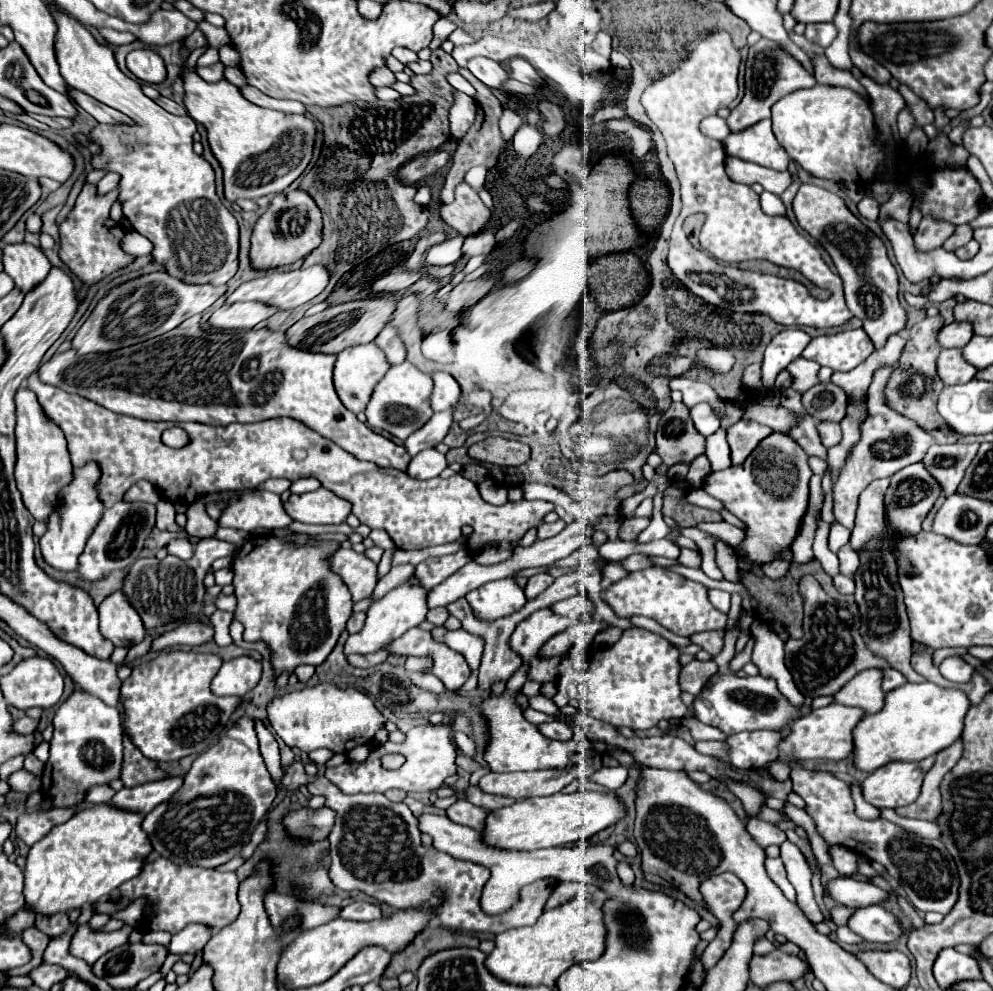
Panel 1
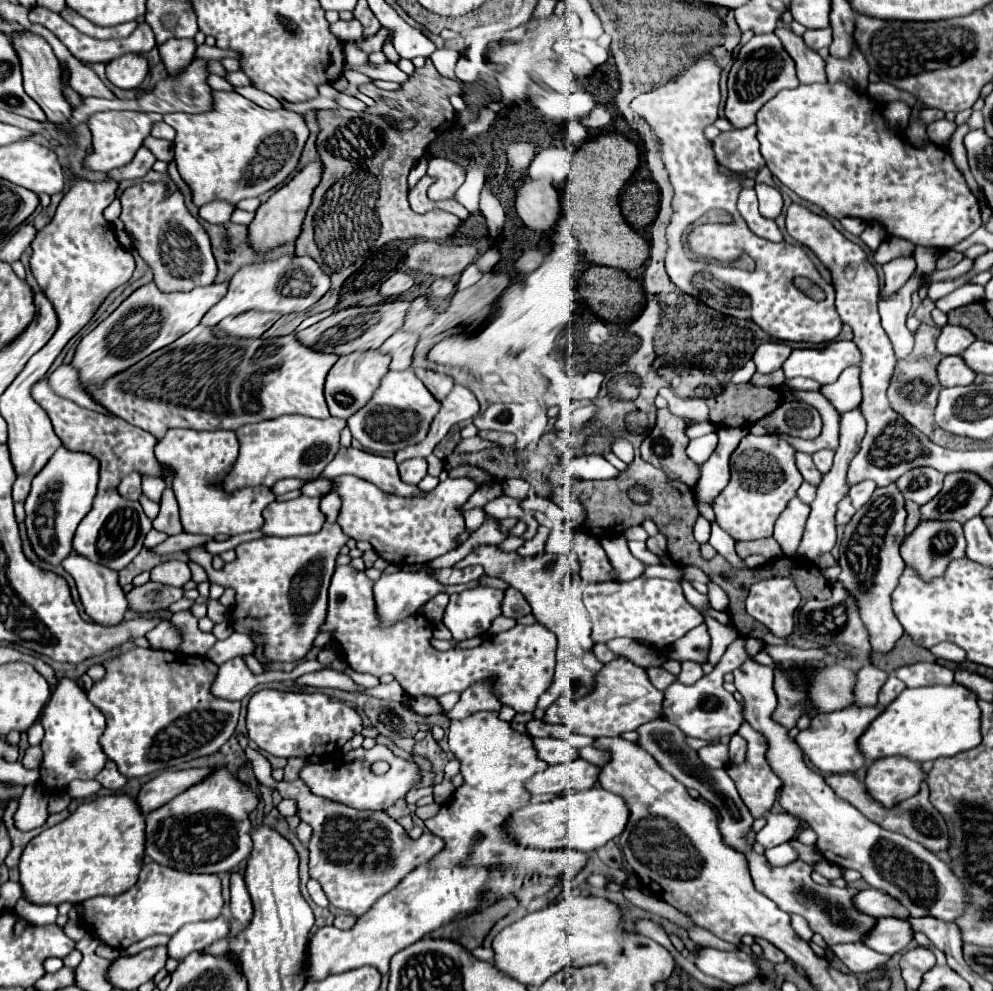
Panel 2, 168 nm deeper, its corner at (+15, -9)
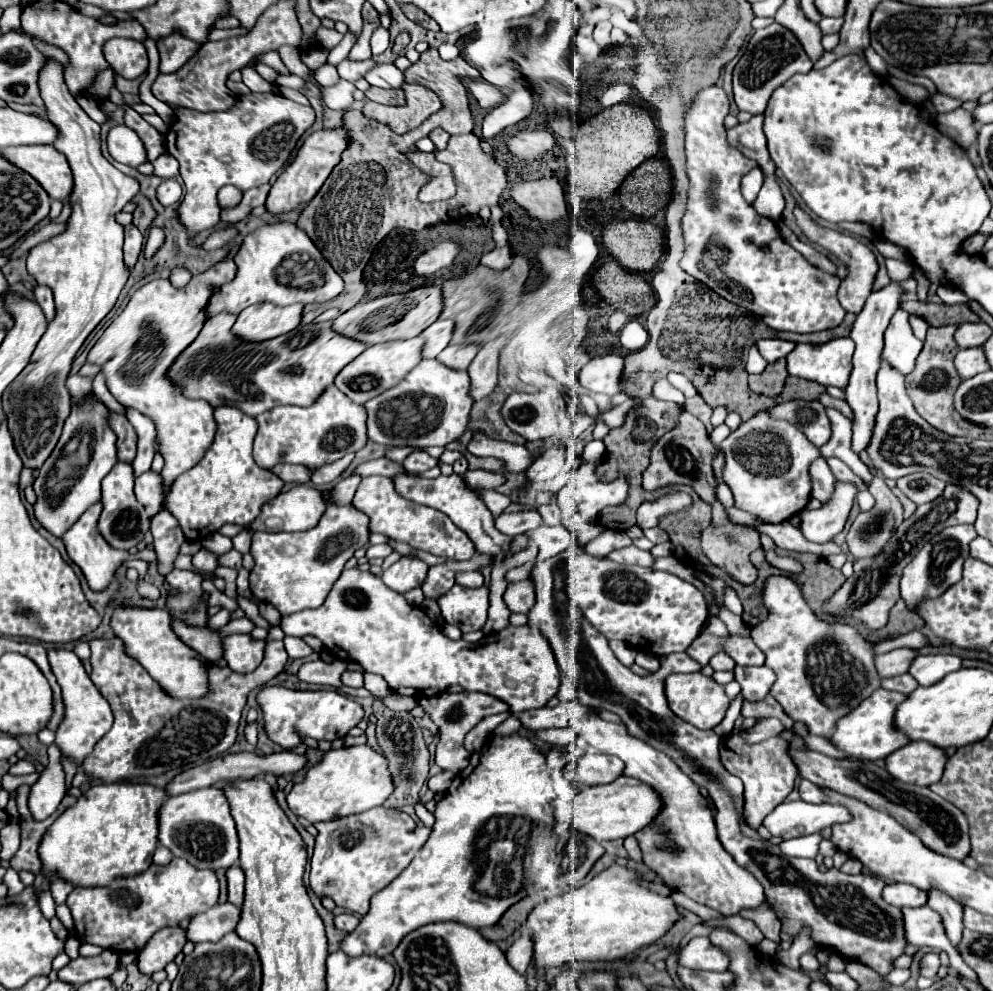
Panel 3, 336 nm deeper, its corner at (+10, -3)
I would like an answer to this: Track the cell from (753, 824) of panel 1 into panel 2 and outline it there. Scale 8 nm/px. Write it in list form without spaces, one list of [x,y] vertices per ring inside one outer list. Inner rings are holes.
[[[767,814],[767,824],[757,832],[757,842],[763,848],[773,848],[777,844],[789,842],[795,838],[799,826],[801,820],[793,818],[791,814]]]

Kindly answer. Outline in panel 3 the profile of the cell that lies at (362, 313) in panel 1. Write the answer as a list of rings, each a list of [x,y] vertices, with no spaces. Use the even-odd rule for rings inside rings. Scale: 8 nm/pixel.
[[[422,286],[414,288],[404,294],[392,294],[392,296],[382,296],[376,300],[366,300],[356,304],[352,310],[340,314],[334,320],[334,330],[356,338],[368,346],[378,344],[378,342],[390,342],[390,340],[406,340],[418,336],[424,328],[434,324],[438,316],[442,314],[442,288],[440,286]]]

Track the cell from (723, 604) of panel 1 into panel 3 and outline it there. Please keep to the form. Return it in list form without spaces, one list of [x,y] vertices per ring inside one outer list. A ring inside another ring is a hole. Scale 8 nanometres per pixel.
[[[718,654],[718,656],[714,656],[714,658],[708,662],[708,666],[712,666],[714,670],[734,670],[736,664],[730,660],[730,656]]]

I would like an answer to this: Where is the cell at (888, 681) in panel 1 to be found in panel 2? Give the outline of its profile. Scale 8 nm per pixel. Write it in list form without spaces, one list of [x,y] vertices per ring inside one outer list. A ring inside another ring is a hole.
[[[891,674],[889,680],[887,680],[887,682],[881,686],[881,690],[879,690],[879,702],[877,702],[877,706],[883,710],[883,708],[885,708],[889,702],[893,702],[903,690],[905,690],[905,684]]]

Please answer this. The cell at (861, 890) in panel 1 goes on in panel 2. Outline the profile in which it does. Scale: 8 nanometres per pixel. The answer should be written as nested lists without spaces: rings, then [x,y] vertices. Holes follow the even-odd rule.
[[[861,890],[853,896],[853,906],[873,918],[883,918],[883,916],[895,916],[895,918],[907,918],[909,912],[899,904],[889,898],[889,894],[881,894],[879,890]]]

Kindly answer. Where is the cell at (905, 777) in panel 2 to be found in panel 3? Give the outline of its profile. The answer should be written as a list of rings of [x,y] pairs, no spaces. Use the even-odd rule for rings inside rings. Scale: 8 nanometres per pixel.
[[[914,740],[886,756],[886,770],[906,784],[930,786],[942,778],[946,762],[948,754],[942,748]]]

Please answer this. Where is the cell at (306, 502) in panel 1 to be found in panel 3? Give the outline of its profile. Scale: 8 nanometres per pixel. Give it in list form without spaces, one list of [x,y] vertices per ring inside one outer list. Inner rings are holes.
[[[298,484],[268,500],[262,506],[260,516],[250,524],[250,528],[266,530],[266,520],[278,518],[282,522],[282,532],[300,532],[314,528],[324,510],[326,508],[320,490],[310,484]]]

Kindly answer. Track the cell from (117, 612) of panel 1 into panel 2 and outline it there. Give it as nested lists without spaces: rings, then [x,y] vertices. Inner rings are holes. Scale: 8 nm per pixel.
[[[73,552],[69,558],[65,558],[65,562],[61,562],[61,566],[75,578],[85,614],[93,622],[97,622],[101,626],[117,626],[123,622],[127,602],[125,602],[125,592],[121,590],[121,586],[117,582],[115,570],[105,570],[105,566],[97,566],[95,562],[89,562],[87,558],[81,558],[79,554],[73,554]]]

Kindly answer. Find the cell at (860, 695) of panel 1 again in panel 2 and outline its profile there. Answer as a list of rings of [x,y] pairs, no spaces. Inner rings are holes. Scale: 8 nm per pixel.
[[[873,664],[863,666],[857,672],[857,682],[853,686],[853,704],[851,706],[875,706],[877,692],[885,684],[887,674]]]

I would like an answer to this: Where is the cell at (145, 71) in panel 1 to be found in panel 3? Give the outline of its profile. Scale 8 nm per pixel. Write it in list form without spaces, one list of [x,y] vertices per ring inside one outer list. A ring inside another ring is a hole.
[[[112,38],[104,44],[102,50],[110,68],[128,80],[134,80],[148,70],[146,48],[138,40]]]

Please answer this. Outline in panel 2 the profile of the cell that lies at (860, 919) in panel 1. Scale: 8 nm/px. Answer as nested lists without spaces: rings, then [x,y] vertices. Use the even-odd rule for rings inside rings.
[[[877,918],[877,924],[871,928],[871,932],[865,934],[863,944],[875,952],[891,956],[895,952],[903,952],[911,942],[911,938],[913,930],[907,920]]]

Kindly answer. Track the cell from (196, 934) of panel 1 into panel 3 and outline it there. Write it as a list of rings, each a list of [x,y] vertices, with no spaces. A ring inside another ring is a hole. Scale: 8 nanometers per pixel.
[[[224,902],[208,908],[202,914],[196,914],[188,926],[188,940],[198,942],[218,942],[224,934],[232,932],[238,926],[240,908]]]

